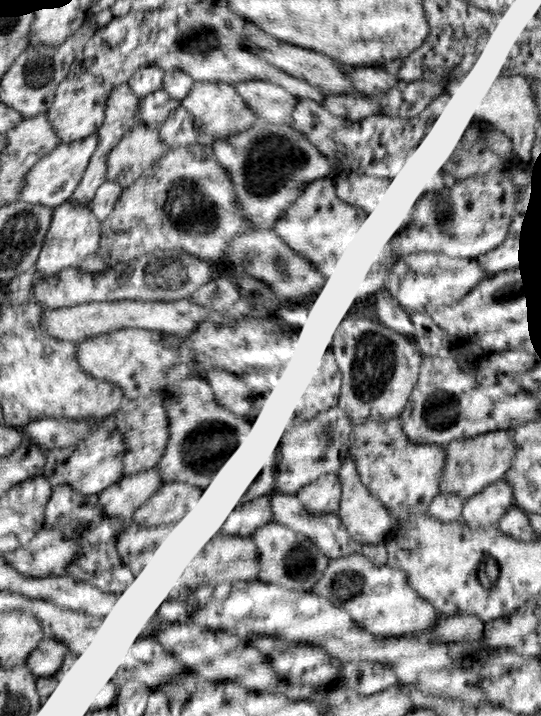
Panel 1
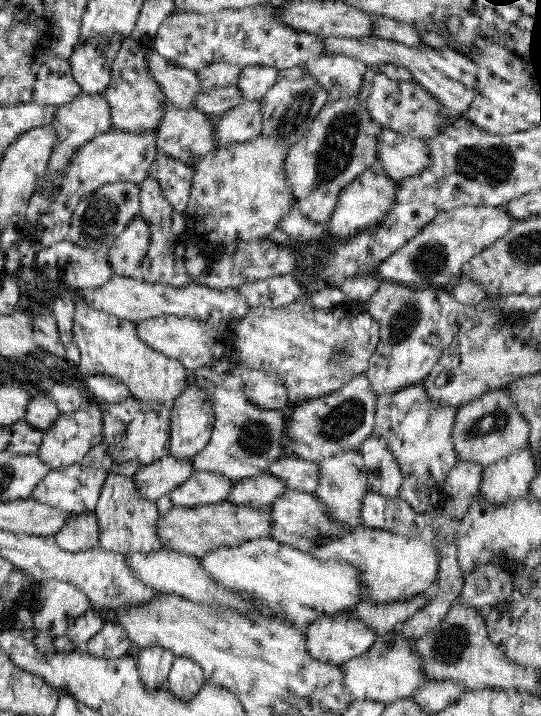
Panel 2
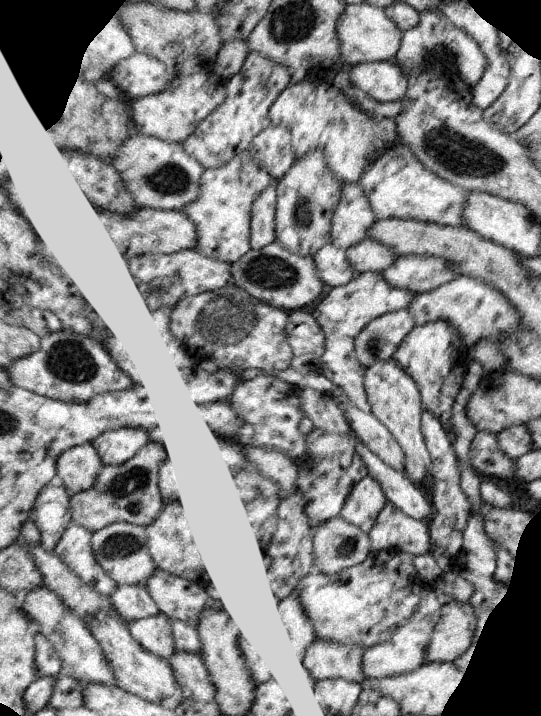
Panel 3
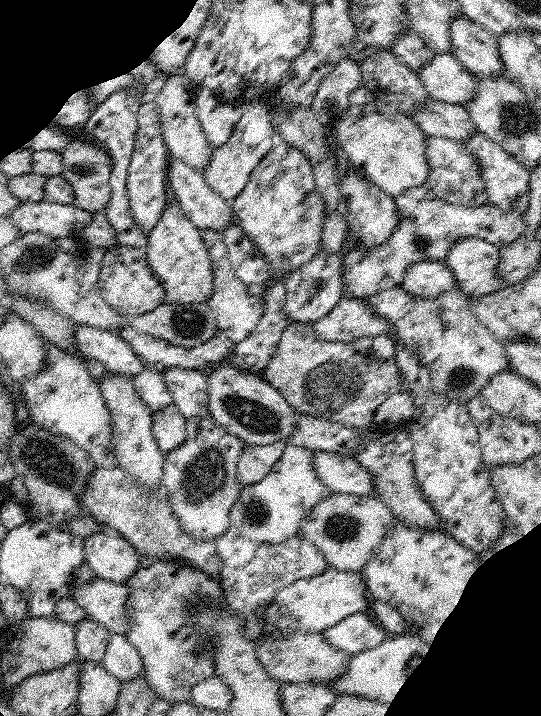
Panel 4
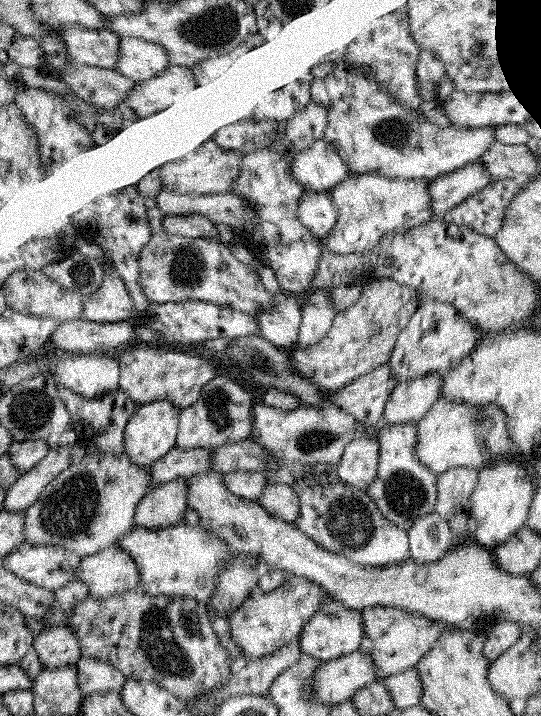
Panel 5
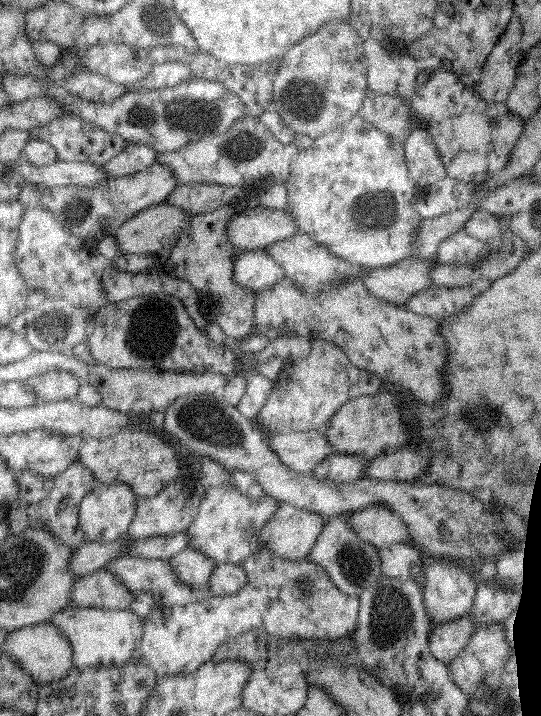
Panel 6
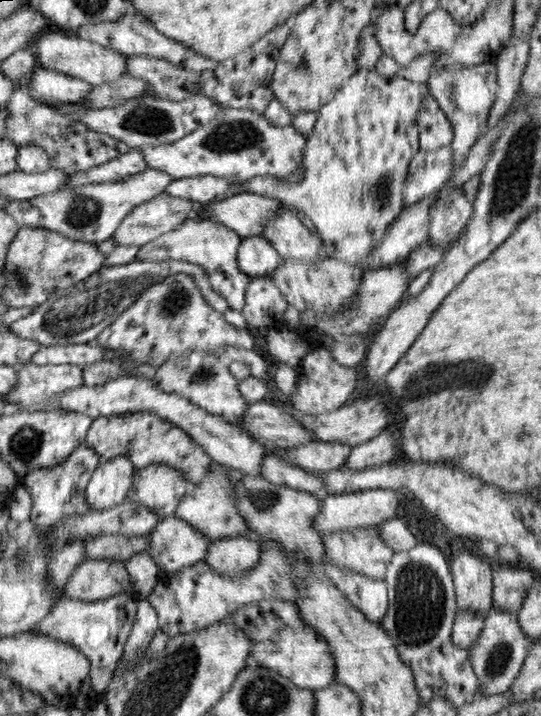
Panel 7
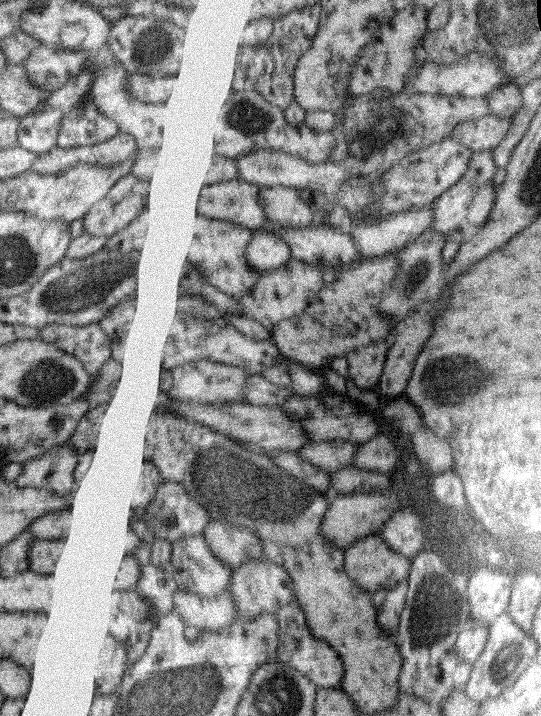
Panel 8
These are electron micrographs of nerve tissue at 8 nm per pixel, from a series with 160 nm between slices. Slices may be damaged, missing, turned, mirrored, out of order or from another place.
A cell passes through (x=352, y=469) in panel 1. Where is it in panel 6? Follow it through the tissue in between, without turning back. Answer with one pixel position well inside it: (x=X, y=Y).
(x=291, y=533)

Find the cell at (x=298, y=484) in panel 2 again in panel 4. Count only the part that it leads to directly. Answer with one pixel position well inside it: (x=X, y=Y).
(x=189, y=388)

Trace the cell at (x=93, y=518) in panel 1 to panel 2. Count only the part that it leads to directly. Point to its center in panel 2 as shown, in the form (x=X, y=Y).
(x=125, y=522)

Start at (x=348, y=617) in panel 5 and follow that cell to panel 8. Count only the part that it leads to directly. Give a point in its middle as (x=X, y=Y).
(x=300, y=649)

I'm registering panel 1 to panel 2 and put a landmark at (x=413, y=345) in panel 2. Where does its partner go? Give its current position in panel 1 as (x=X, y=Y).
(x=381, y=396)

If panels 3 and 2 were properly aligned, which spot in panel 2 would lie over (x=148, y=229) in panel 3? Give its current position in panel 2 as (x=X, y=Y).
(x=453, y=381)

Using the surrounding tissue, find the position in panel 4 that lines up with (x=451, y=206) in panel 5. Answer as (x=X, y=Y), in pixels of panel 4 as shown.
(x=486, y=387)

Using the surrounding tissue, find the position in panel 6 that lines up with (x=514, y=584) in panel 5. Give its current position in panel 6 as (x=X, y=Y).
(x=460, y=659)

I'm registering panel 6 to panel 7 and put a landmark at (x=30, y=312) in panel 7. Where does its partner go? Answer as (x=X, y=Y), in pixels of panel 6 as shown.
(x=21, y=310)

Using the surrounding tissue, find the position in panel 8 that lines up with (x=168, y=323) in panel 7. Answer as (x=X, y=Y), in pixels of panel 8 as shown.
(x=190, y=322)

